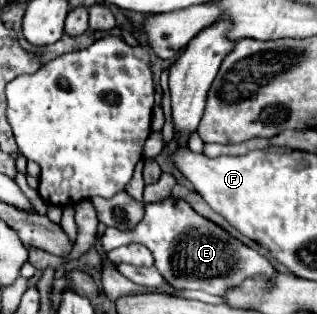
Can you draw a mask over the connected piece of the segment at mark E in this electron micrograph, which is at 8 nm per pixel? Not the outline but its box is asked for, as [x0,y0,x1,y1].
[101,198,273,296]

